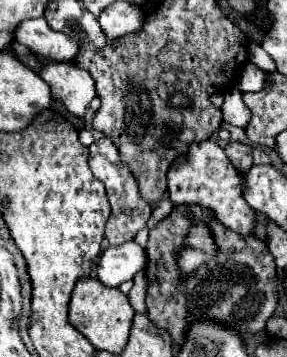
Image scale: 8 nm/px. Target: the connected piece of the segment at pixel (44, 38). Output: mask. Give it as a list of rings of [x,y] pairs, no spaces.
[[[42,17],[22,21],[16,29],[16,41],[30,47],[36,57],[54,61],[70,61],[80,51],[76,41],[52,31]]]

